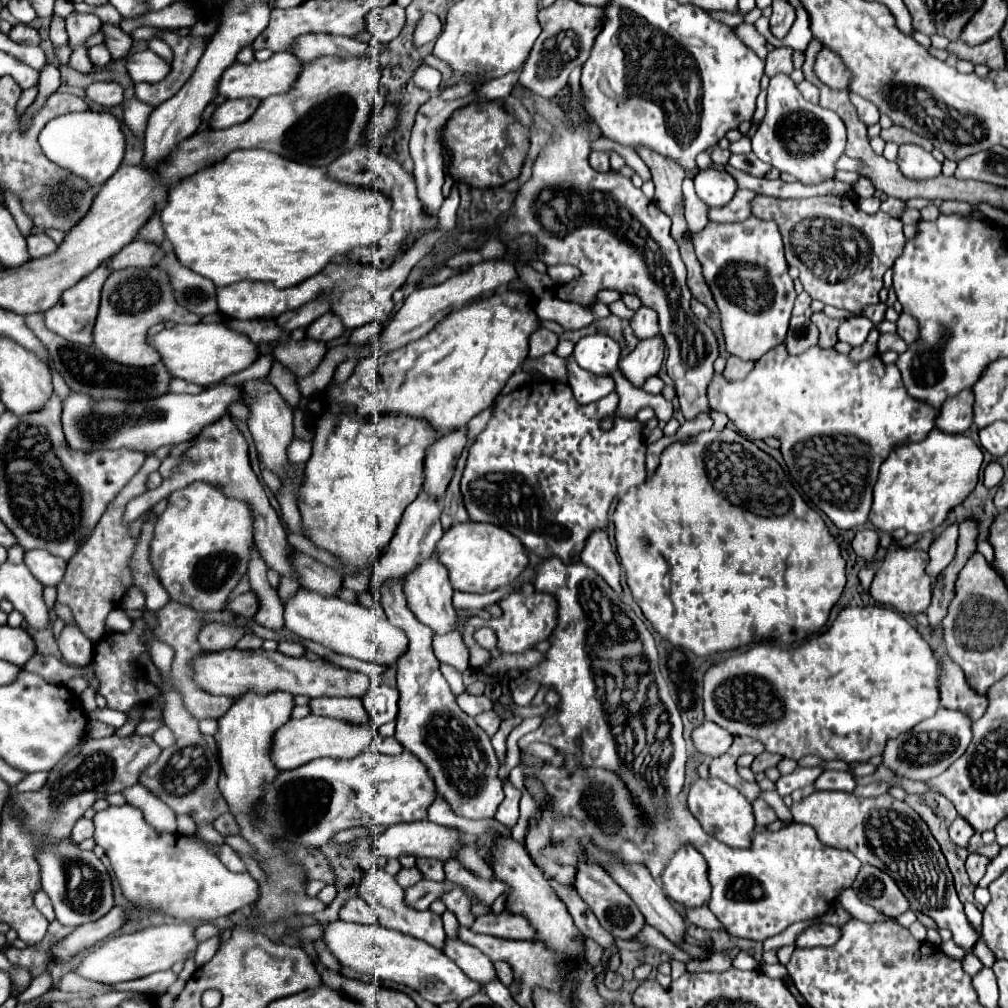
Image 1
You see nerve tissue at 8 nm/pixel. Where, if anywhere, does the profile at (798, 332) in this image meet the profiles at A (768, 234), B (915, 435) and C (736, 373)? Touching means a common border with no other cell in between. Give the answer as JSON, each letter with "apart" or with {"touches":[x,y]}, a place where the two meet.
{"A":{"touches":[787,329]},"B":{"touches":[798,354]},"C":"apart"}

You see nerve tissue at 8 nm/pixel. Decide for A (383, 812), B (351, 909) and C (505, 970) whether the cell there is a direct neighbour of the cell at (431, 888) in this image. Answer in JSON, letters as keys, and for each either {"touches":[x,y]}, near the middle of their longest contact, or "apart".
{"A":"apart","B":"apart","C":"apart"}

